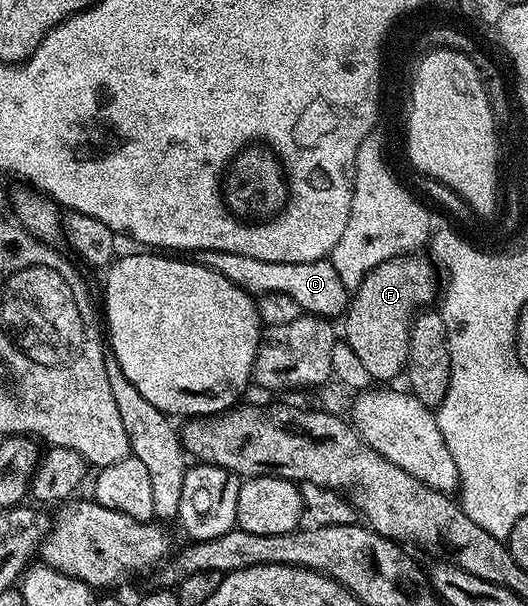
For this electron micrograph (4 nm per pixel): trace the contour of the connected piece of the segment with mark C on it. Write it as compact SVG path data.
M197 251L194 259L203 267L214 269L214 273L222 273L222 277L226 277L226 281L234 281L234 285L238 285L238 289L247 291L253 297L285 295L292 298L293 301L298 301L301 312L319 315L321 319L329 321L335 320L335 315L343 316L348 310L350 289L346 285L342 285L331 258L279 263L278 261L258 261L258 257L246 257L242 253Z

